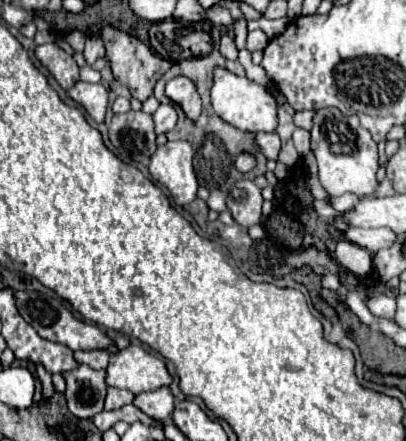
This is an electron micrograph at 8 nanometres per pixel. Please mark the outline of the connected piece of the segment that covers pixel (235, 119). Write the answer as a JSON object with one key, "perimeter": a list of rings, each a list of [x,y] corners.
{"perimeter":[[[216,69],[216,73],[214,73],[212,107],[222,121],[234,125],[236,129],[248,131],[248,133],[276,131],[276,127],[278,127],[278,117],[276,117],[278,103],[270,95],[270,91],[264,85],[258,85],[246,77],[238,77],[226,69]]]}

